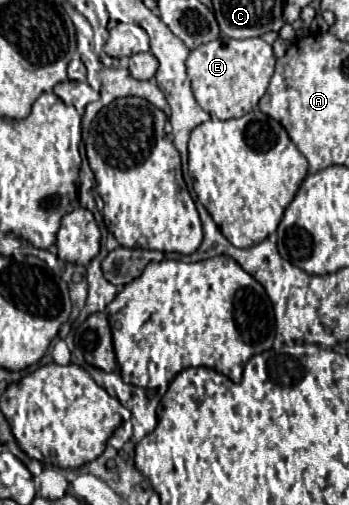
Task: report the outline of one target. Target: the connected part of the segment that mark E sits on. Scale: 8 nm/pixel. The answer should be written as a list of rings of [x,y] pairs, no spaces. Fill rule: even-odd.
[[[217,38],[191,50],[187,58],[187,76],[199,106],[219,120],[241,118],[251,112],[265,94],[275,70],[273,48],[263,38]]]

